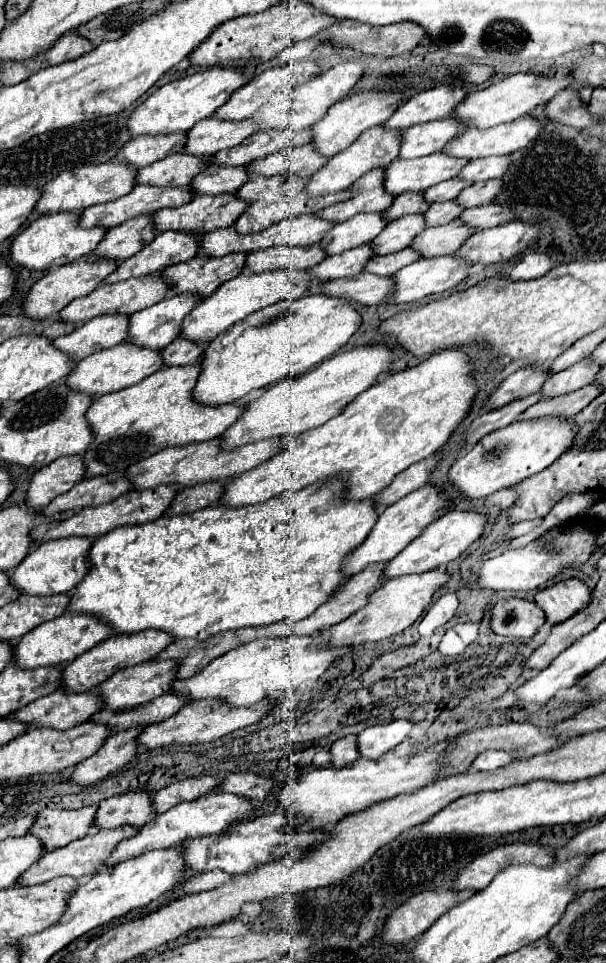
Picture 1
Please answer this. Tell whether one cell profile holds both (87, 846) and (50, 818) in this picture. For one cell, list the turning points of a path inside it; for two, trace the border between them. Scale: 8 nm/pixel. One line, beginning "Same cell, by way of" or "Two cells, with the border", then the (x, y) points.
Two cells, with the border (45, 852), (64, 847), (64, 845), (77, 841), (86, 835), (96, 834), (98, 829)

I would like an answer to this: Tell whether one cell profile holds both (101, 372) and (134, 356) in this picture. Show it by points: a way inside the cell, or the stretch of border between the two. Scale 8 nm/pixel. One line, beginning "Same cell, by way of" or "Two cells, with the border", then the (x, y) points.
Same cell, by way of (99, 369), (103, 360)

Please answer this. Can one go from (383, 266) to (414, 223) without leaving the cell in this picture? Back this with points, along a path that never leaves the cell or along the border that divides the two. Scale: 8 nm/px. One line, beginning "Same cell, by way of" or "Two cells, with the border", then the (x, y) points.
Two cells, with the border (375, 256), (384, 256), (389, 255), (390, 253), (397, 253), (398, 251), (401, 251), (402, 249), (408, 248), (410, 246)

